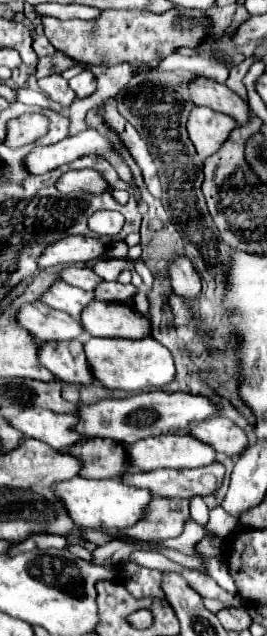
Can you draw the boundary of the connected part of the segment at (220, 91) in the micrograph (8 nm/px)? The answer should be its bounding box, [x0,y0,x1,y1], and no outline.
[187,78,249,122]

